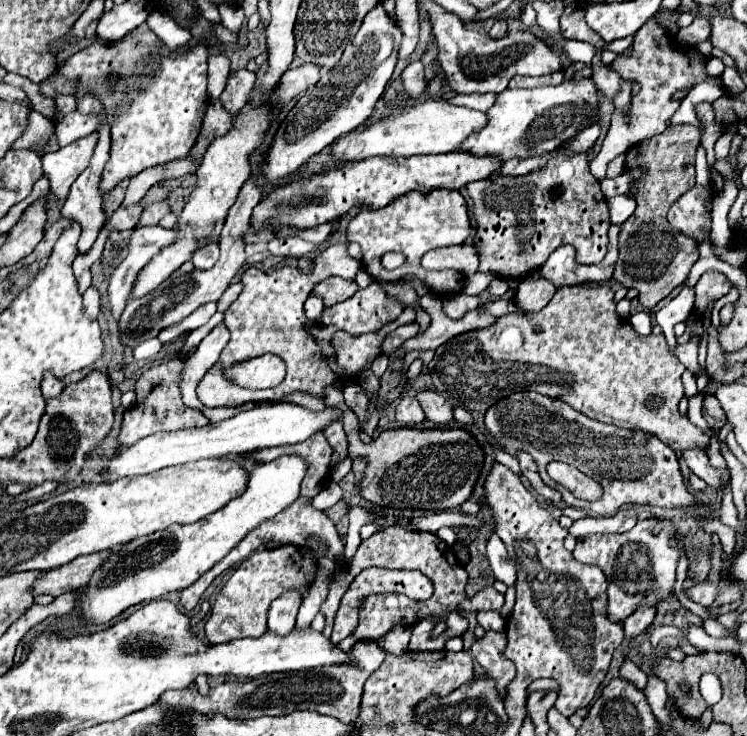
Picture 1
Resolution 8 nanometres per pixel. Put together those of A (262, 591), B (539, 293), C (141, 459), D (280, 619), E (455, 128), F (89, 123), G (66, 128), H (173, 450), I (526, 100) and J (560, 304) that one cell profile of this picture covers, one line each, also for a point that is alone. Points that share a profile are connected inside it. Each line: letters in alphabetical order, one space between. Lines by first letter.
A
B
C H
D
E
F G
I
J

